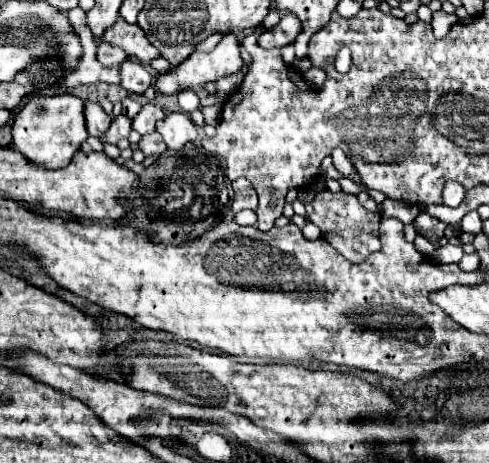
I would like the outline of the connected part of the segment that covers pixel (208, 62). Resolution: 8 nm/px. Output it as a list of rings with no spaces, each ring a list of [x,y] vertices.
[[[226,34],[212,52],[196,50],[182,66],[174,66],[156,78],[156,92],[178,94],[186,88],[198,88],[208,82],[216,82],[222,76],[238,72],[242,68],[240,48],[234,34]]]

